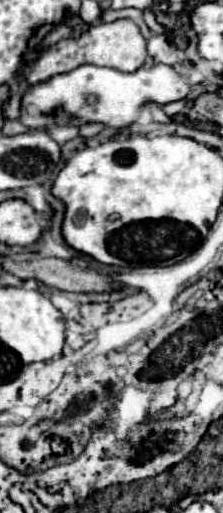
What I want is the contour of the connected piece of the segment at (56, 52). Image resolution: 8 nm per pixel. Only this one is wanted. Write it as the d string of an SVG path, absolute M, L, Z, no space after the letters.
M129 20L101 22L97 26L89 26L79 38L63 38L57 44L45 48L41 56L35 60L31 72L25 76L23 90L27 90L29 86L47 82L57 74L67 74L83 64L109 66L119 72L135 72L145 64L145 58L147 58L147 42L133 22Z

